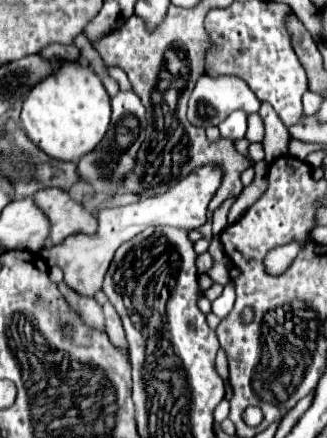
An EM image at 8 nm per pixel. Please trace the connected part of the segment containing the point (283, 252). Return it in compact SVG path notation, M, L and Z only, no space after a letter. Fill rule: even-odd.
M289 243L289 245L283 245L283 247L279 247L279 249L269 251L269 255L267 255L267 259L265 259L267 271L269 271L271 275L283 273L283 271L289 267L289 263L297 257L299 251L301 251L301 243Z

